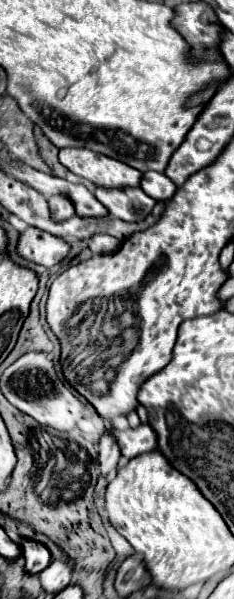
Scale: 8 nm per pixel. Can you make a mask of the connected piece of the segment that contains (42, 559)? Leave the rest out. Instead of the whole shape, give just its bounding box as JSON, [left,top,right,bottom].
[20,539,50,573]

